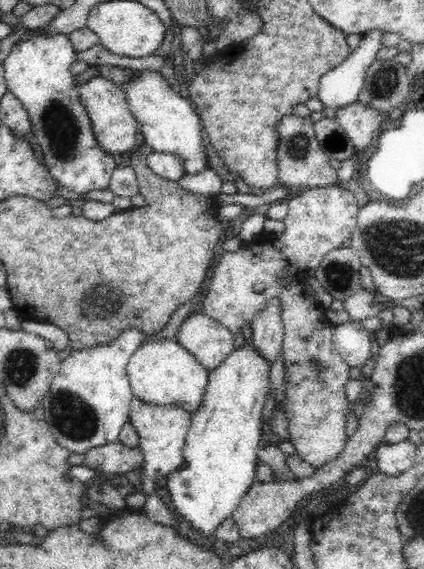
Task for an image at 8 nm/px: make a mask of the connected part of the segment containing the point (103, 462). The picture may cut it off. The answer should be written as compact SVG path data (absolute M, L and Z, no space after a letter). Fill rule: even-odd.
M120 442L105 444L105 446L90 448L86 451L82 465L97 470L98 474L124 475L128 470L133 470L134 468L142 466L142 452L140 452L138 446L129 448Z

